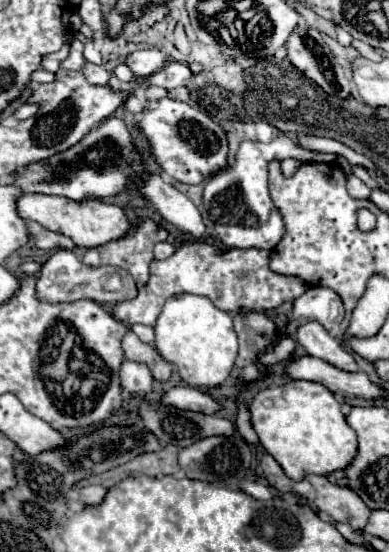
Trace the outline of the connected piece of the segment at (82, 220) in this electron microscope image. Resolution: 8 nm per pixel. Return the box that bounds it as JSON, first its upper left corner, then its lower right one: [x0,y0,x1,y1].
[17,193,133,249]

